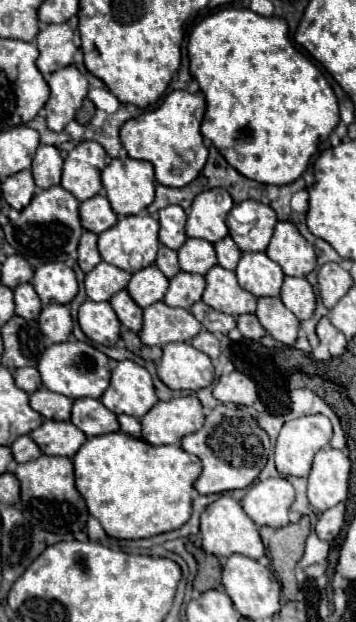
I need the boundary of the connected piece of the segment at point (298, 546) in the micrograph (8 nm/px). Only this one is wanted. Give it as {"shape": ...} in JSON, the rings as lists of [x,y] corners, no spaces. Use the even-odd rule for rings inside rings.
{"shape":[[[302,517],[300,523],[290,523],[280,529],[260,527],[260,537],[266,547],[270,567],[274,575],[280,579],[282,595],[286,599],[294,599],[294,591],[296,591],[294,569],[304,553],[304,541],[308,533],[310,533],[308,517]]]}

